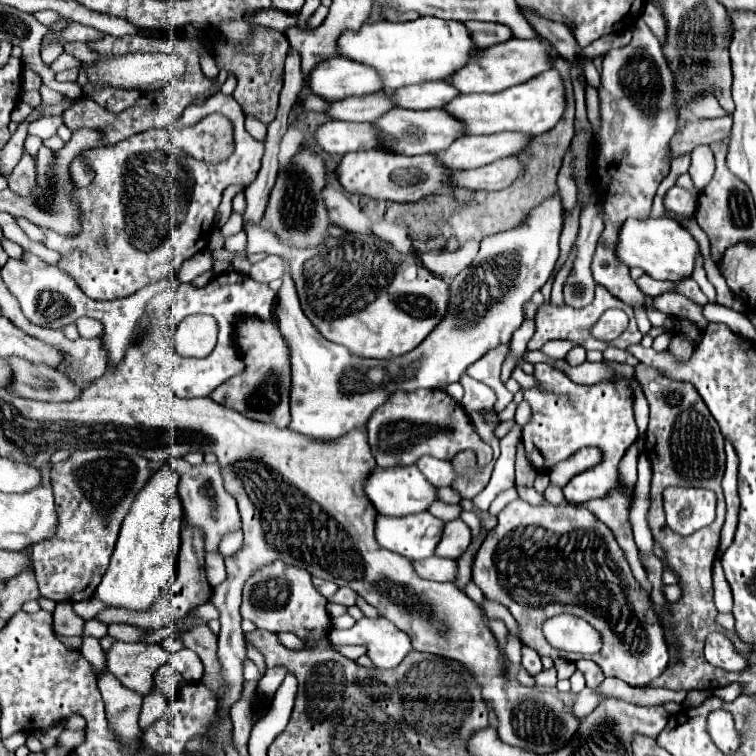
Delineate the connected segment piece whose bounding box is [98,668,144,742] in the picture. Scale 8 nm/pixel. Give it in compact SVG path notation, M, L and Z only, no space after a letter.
M104 668L98 676L98 688L102 692L108 722L114 734L124 738L124 742L136 742L140 736L138 716L142 710L144 696L126 688L108 668Z

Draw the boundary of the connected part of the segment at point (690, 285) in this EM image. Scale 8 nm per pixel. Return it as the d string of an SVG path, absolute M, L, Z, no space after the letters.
M692 278L684 280L684 282L676 288L676 292L684 294L686 298L690 298L690 300L692 300L692 302L696 302L696 304L706 304L706 302L708 302L708 298L704 296L704 292L700 290L700 286L698 286Z

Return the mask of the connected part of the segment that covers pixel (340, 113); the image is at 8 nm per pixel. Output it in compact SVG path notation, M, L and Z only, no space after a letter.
M376 92L376 94L368 94L368 96L352 96L352 98L342 98L342 100L330 102L326 108L326 114L332 120L372 122L390 108L394 108L394 104L388 102L388 98L382 92Z

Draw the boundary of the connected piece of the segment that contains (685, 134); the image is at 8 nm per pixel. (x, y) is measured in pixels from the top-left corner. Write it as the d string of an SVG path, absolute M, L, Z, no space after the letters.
M714 118L714 120L690 120L680 134L670 142L672 158L682 156L694 150L698 144L712 144L728 140L732 132L732 118Z

